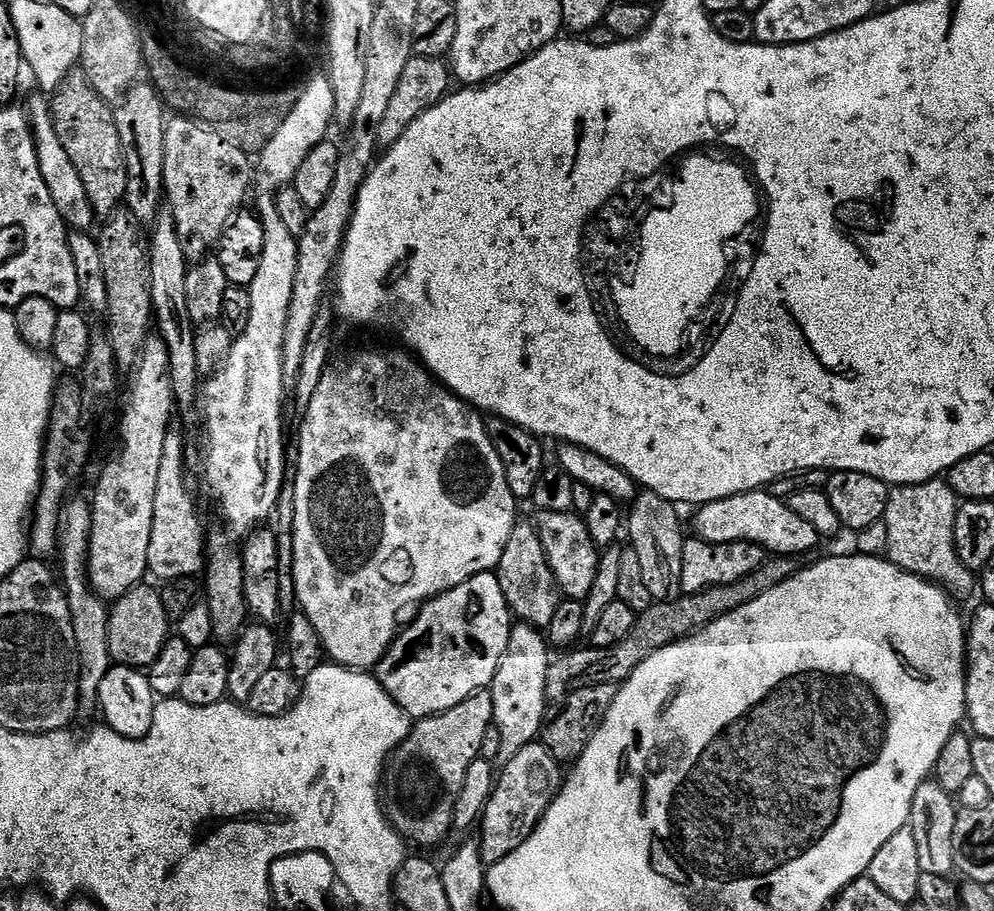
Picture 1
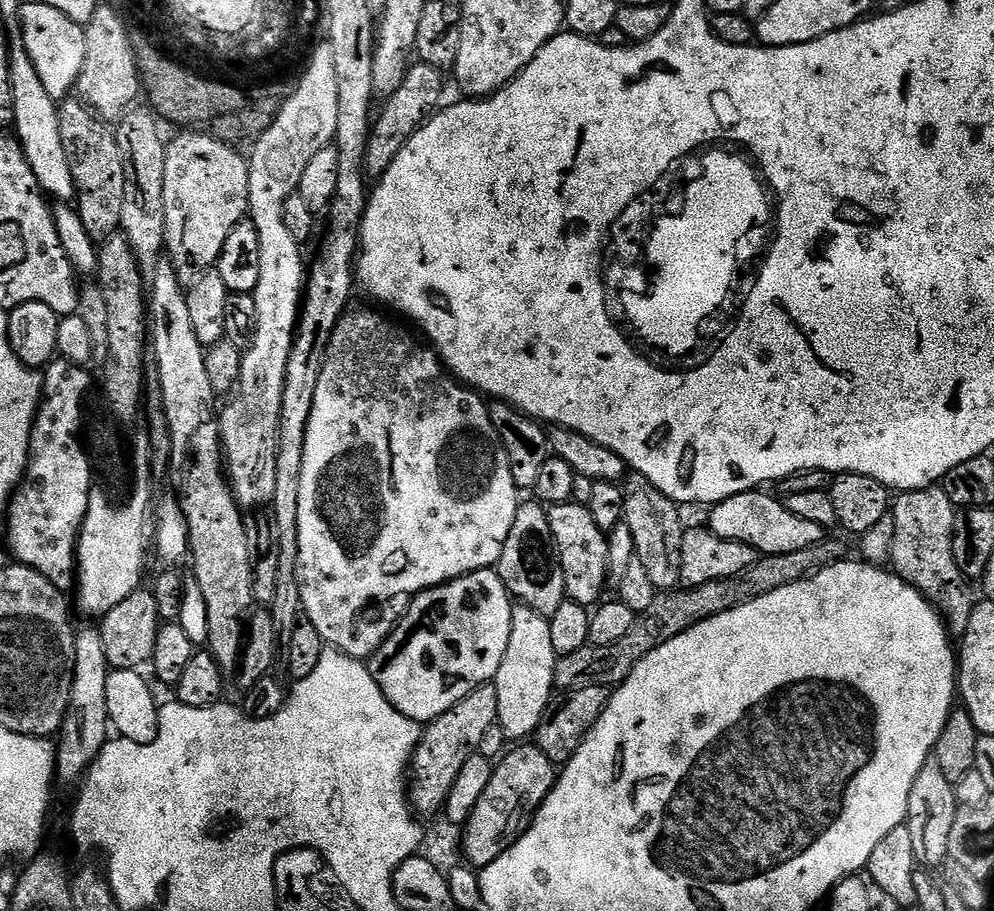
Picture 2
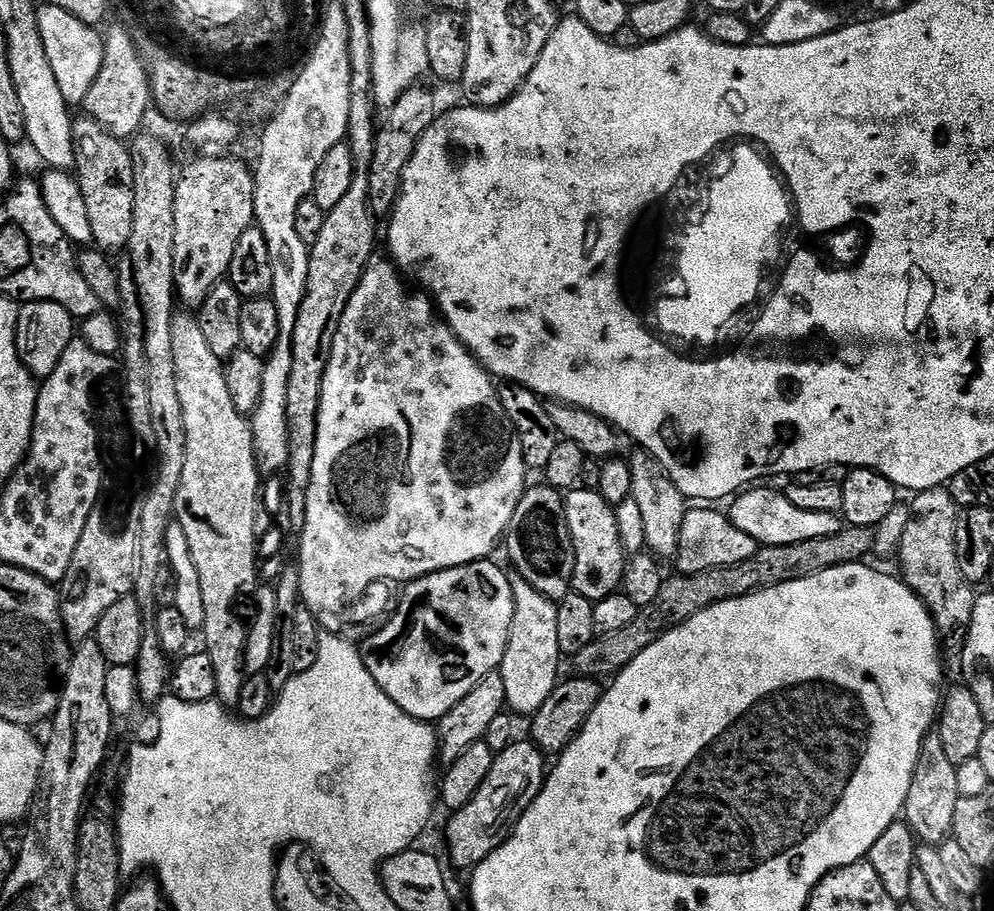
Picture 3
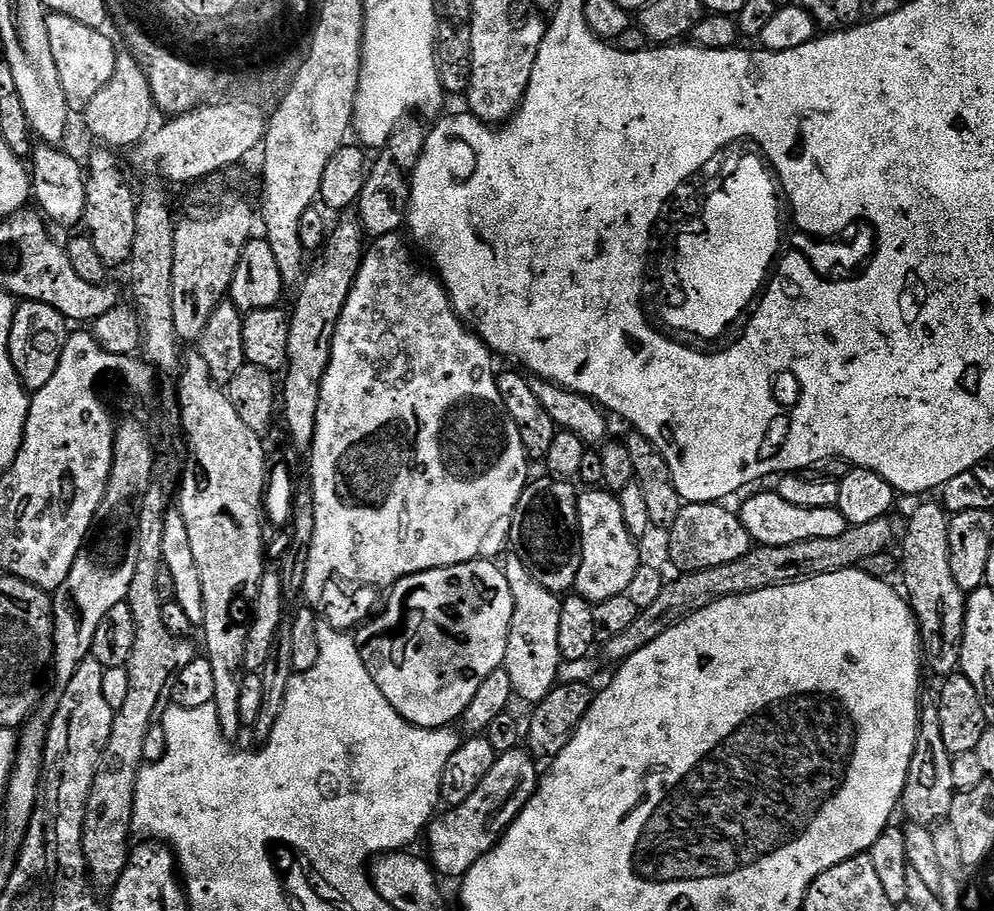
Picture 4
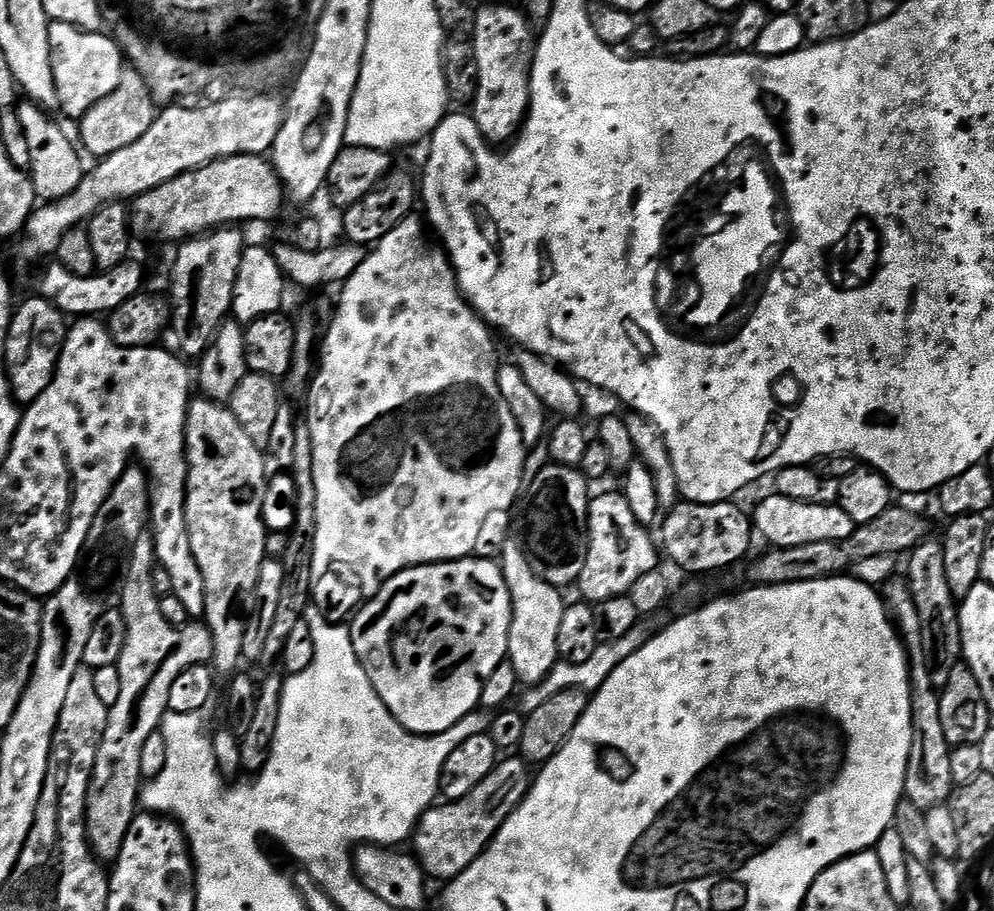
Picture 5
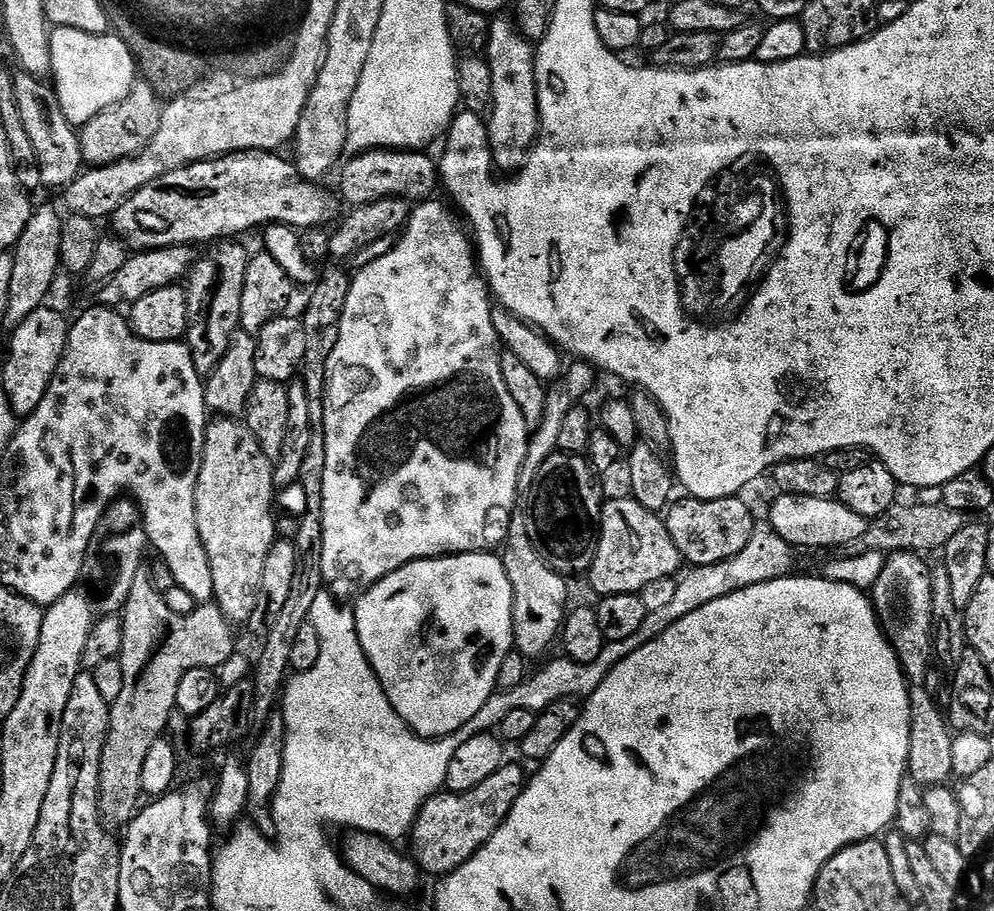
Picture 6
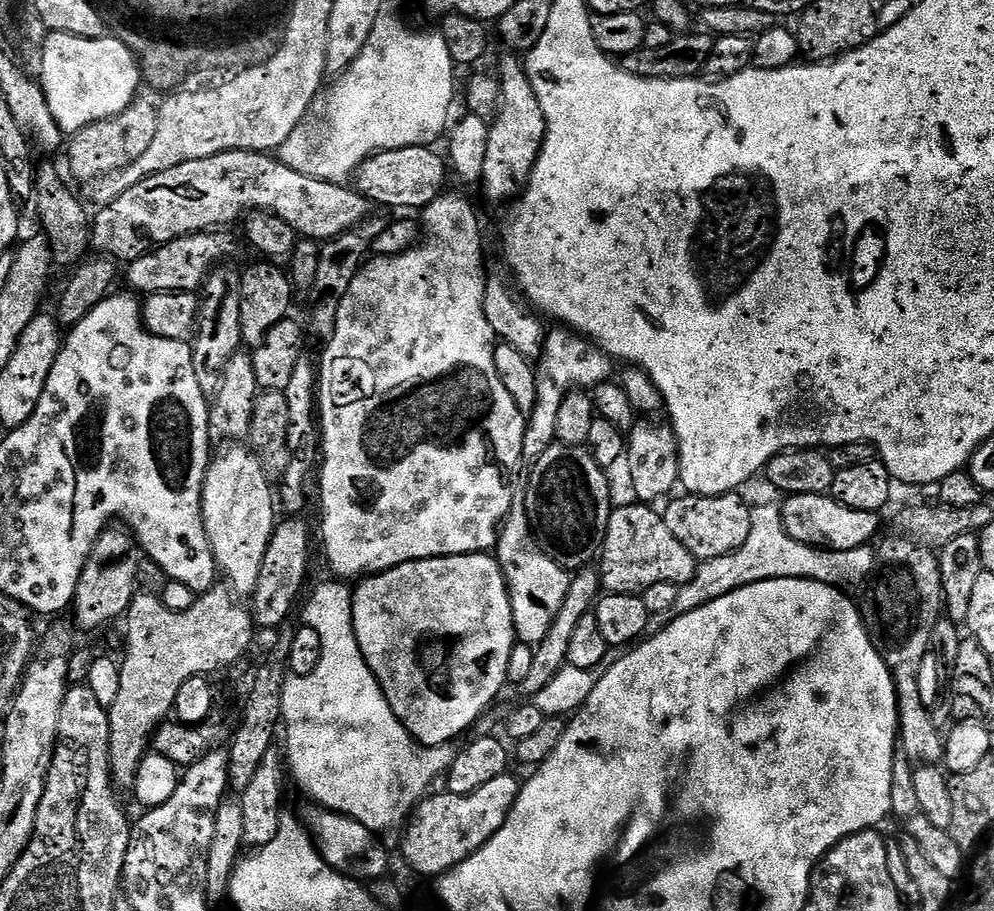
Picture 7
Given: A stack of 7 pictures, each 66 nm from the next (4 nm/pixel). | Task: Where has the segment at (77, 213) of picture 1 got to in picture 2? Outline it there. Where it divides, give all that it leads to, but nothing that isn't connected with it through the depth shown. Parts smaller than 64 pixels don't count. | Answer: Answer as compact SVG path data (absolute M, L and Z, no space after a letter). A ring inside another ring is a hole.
M23 39L12 40L10 70L10 86L14 86L14 134L30 162L30 170L34 170L34 178L38 178L41 190L49 197L57 196L55 199L60 202L75 201L74 174L70 174L66 146L62 146L62 130L58 130L60 110L57 101L46 94L46 86L42 86L42 78L38 78L34 62L30 62Z

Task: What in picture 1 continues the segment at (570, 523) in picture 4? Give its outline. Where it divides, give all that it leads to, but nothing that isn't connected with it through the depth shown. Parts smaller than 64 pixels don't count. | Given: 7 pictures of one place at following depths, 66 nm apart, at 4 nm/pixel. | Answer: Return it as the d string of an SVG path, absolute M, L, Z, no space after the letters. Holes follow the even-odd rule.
M517 522L512 527L506 550L494 571L513 617L517 621L531 624L533 628L546 630L554 619L554 610L558 610L562 593L556 585L554 570L550 570L548 565L546 550L531 523Z

